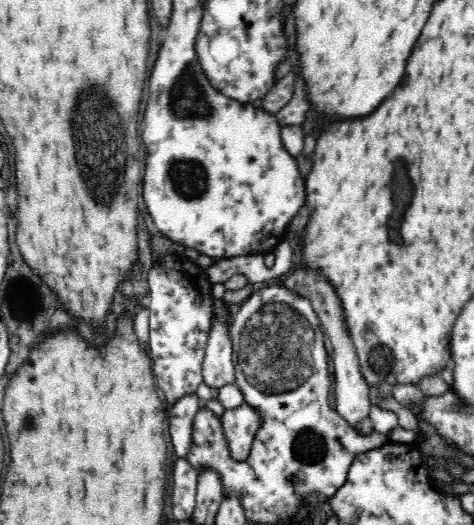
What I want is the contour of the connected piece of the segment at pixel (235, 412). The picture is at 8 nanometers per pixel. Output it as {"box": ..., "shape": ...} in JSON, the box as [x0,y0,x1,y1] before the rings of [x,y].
{"box":[220,402,262,462],"shape":[[[244,402],[234,409],[225,410],[220,415],[220,422],[222,422],[224,434],[228,438],[232,458],[238,462],[246,461],[251,451],[250,443],[262,425],[260,412]]]}

